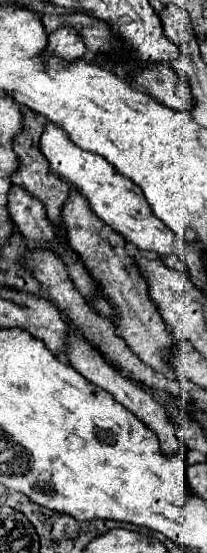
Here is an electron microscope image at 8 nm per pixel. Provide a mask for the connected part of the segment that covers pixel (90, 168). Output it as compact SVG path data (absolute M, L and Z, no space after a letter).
M53 123L45 125L43 137L41 137L41 153L47 157L51 171L61 175L61 179L65 179L67 183L75 185L87 197L93 213L99 219L103 219L111 229L121 233L127 243L133 243L139 251L155 253L157 257L173 253L173 247L171 247L173 231L167 229L165 223L159 221L151 213L149 203L145 201L141 189L133 181L129 181L127 177L117 173L113 169L113 165L109 165L99 155L73 145L67 139L67 135L61 129L57 129Z

